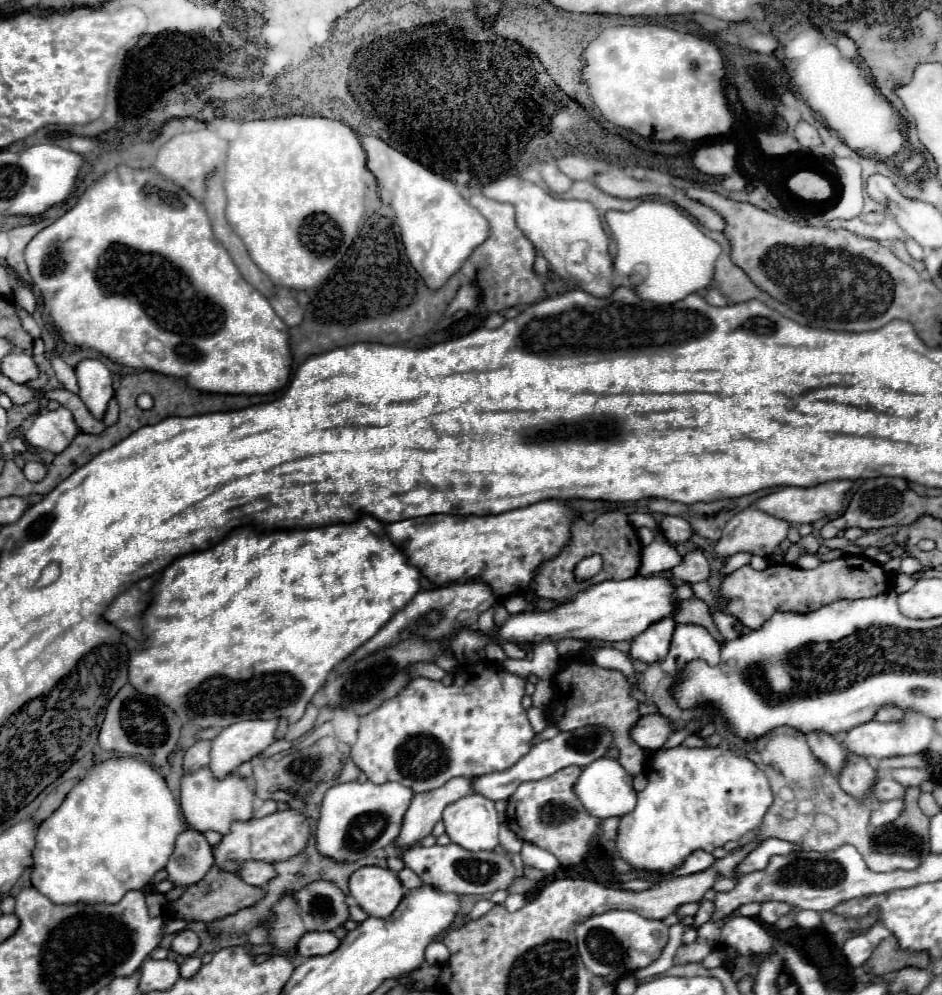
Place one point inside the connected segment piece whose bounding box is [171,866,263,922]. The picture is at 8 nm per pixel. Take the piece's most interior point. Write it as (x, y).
(219, 894)

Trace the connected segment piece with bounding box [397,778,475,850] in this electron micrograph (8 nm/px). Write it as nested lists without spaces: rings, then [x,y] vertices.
[[[451,778],[451,782],[445,782],[441,788],[415,794],[405,814],[397,846],[405,850],[429,836],[449,804],[475,792],[471,790],[471,782],[475,782],[475,778]]]

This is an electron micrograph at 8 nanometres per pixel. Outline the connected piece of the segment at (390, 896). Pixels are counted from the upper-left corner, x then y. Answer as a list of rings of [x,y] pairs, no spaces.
[[[363,866],[351,874],[349,894],[369,916],[387,918],[401,902],[405,888],[389,868]]]

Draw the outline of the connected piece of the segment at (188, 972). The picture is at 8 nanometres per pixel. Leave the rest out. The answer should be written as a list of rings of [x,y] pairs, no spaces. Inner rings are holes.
[[[189,956],[189,958],[185,958],[185,962],[179,966],[179,972],[181,972],[183,978],[191,978],[199,968],[201,968],[201,958]]]

